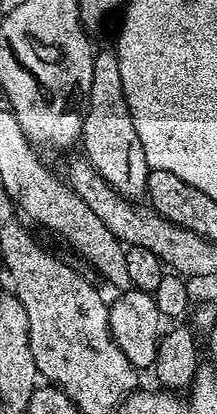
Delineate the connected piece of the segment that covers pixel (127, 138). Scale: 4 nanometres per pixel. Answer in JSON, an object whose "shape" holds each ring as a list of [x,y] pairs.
{"shape":[[[112,48],[97,49],[92,55],[92,79],[84,111],[83,146],[90,165],[118,193],[133,200],[147,195],[150,167],[146,152],[142,152],[142,140],[138,140],[138,128],[134,128],[134,120],[130,116],[130,104],[126,104],[126,92],[122,92],[122,68]]]}

